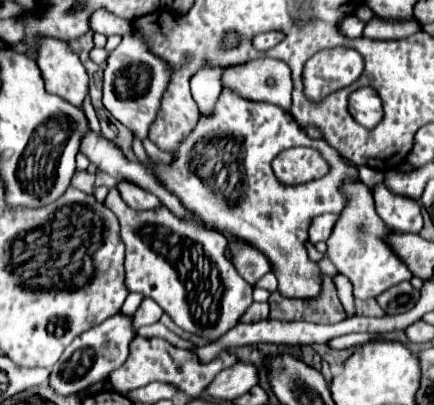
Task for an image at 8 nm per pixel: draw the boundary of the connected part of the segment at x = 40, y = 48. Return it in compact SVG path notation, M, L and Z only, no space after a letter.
M39 35L35 55L47 91L61 95L69 103L79 103L81 107L85 95L89 93L89 77L69 43Z

